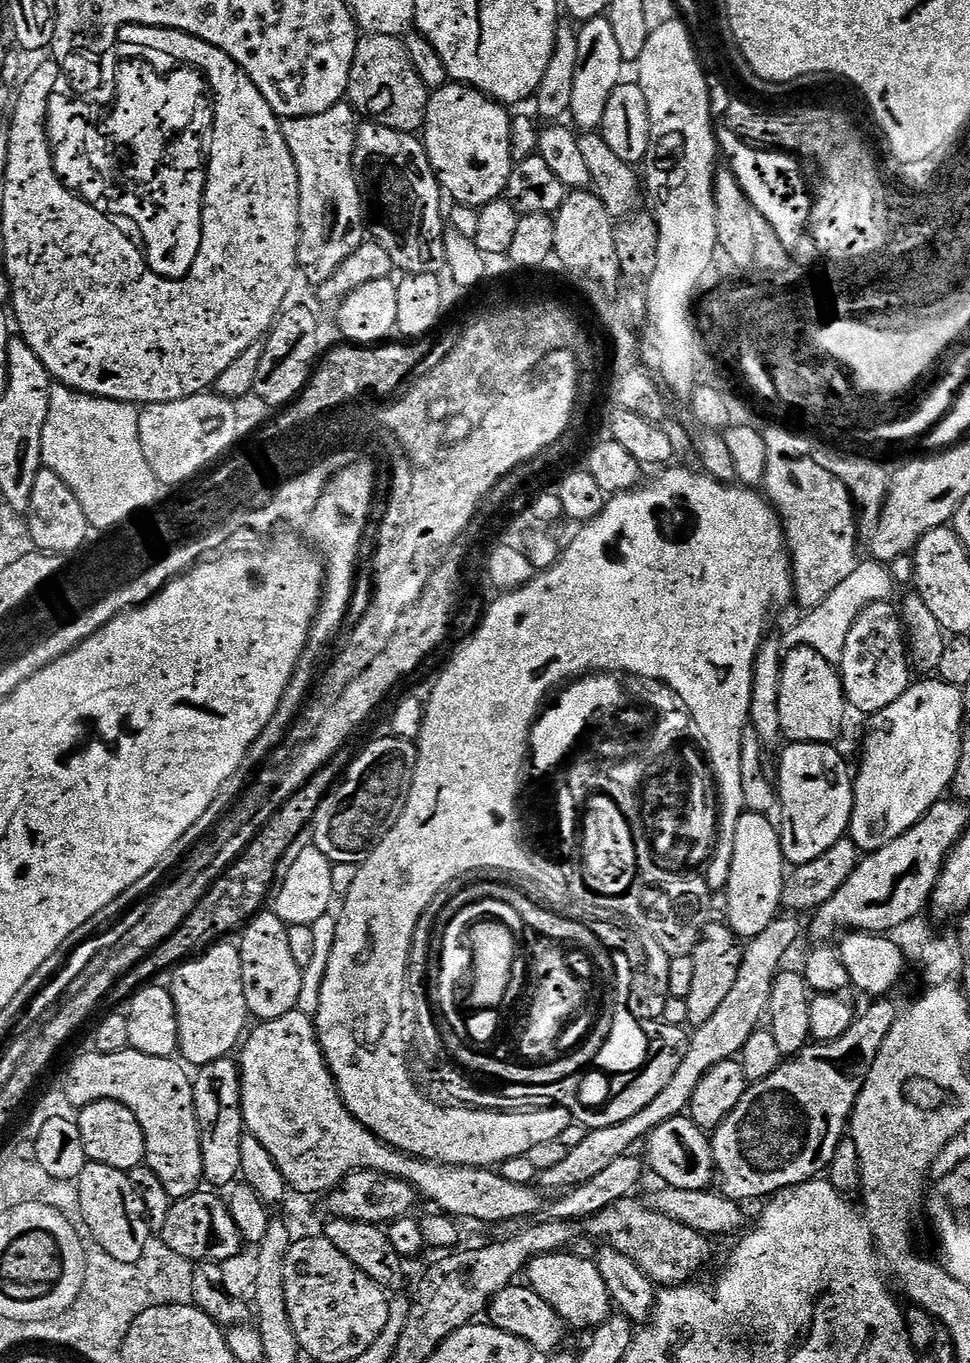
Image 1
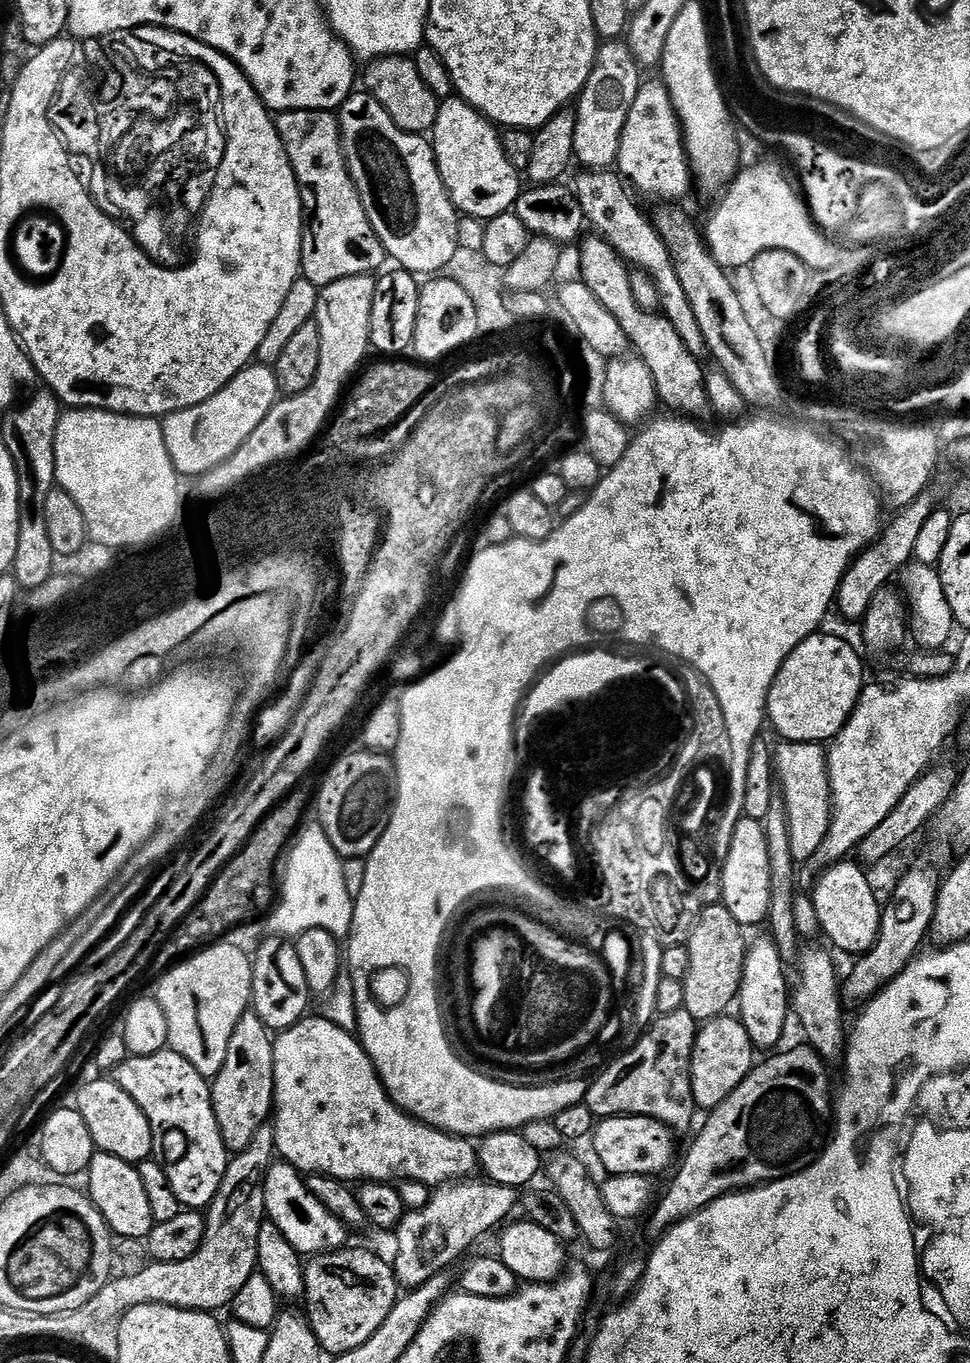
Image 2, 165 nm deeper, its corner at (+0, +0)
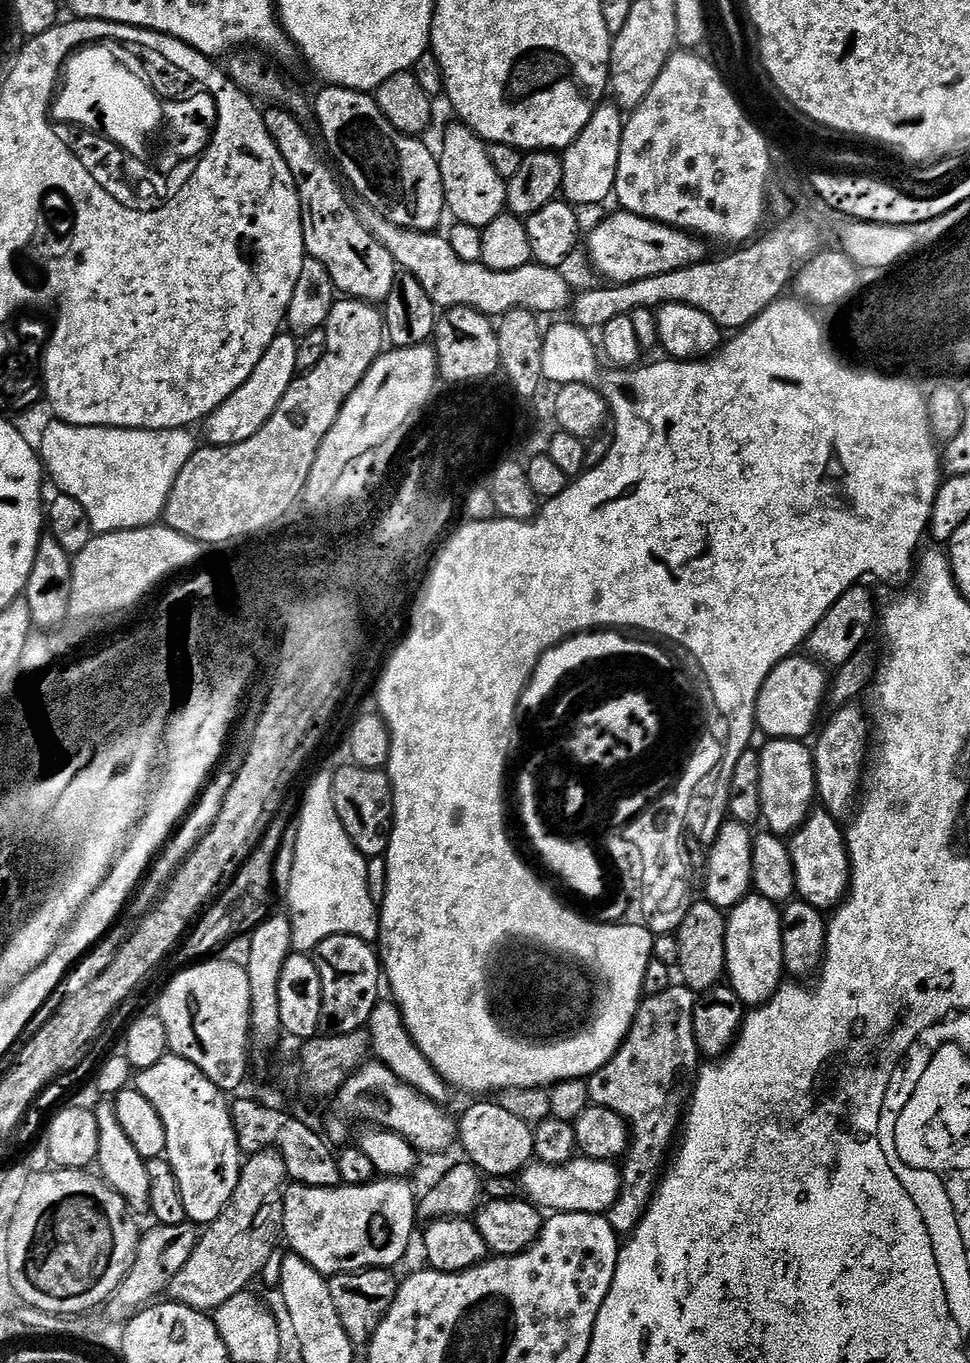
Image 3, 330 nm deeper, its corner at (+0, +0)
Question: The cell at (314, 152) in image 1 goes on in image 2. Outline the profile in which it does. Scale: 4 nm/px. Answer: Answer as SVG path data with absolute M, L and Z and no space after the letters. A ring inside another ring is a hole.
M298 110L281 112L275 121L282 146L301 186L300 197L310 209L302 238L303 279L323 286L338 282L338 278L379 273L385 267L386 253L366 218L362 198L358 198L358 190L350 178L340 141L339 119L332 112Z

